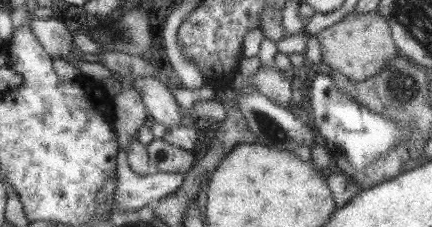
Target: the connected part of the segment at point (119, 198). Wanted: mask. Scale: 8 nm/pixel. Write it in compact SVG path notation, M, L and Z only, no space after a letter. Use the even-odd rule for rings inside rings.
M118 148L111 209L135 211L144 205L157 203L161 197L174 193L182 183L183 177L183 173L166 173L155 170L151 170L146 175L136 175L128 165L127 153Z

